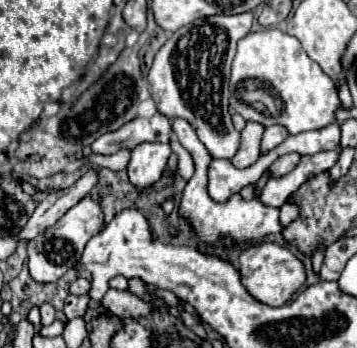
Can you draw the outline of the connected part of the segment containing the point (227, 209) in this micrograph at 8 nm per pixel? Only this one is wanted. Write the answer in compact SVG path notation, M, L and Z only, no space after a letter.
M173 118L173 130L177 134L177 140L181 142L181 146L193 156L195 160L195 174L193 178L187 182L183 198L181 198L181 214L185 218L191 220L193 228L197 230L197 236L205 242L219 242L221 236L235 240L235 242L257 242L259 238L267 236L267 234L275 234L275 232L283 232L283 224L279 220L279 208L273 206L265 206L261 200L251 198L245 200L239 194L231 196L227 202L213 202L207 194L207 166L211 162L209 152L205 150L205 146L199 142L193 126L189 126L189 122L185 122L183 118Z

